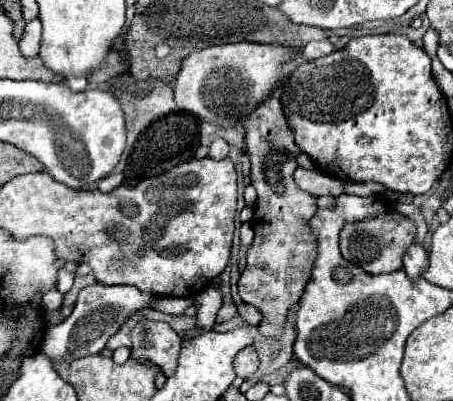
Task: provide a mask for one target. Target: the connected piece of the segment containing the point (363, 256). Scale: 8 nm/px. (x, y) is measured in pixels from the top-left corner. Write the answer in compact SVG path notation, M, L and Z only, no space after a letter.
M399 212L381 214L365 222L353 222L341 230L341 254L369 274L389 274L403 268L403 254L415 240L415 224Z

